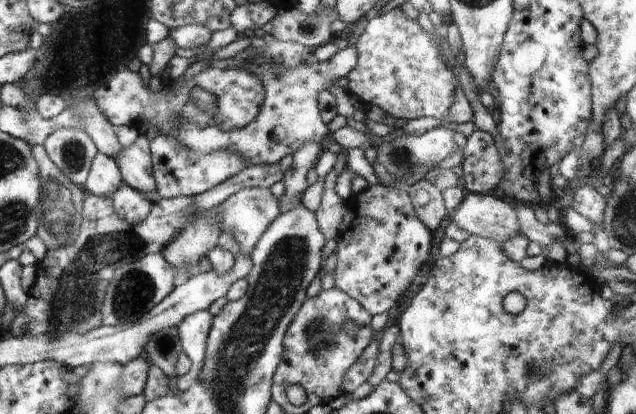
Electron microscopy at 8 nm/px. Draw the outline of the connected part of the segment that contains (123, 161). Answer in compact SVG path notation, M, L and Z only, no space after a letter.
M141 129L136 142L130 147L124 147L115 161L120 169L123 182L129 187L142 191L154 203L158 193L151 169L150 141L143 132L144 129Z

